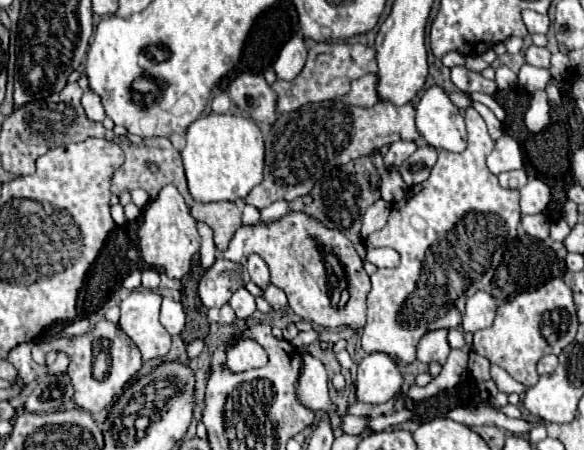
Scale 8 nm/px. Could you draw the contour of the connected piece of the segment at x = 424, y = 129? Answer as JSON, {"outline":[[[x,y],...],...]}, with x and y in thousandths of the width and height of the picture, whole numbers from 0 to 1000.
{"outline":[[[735,196],[714,236],[714,289],[745,333],[793,338],[800,329],[796,271],[759,196]]]}

